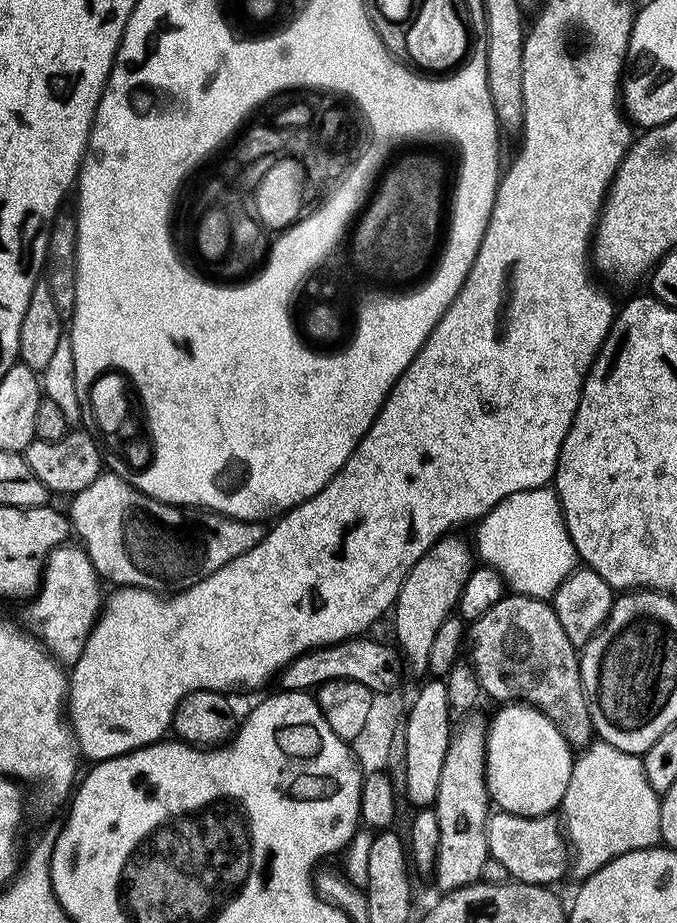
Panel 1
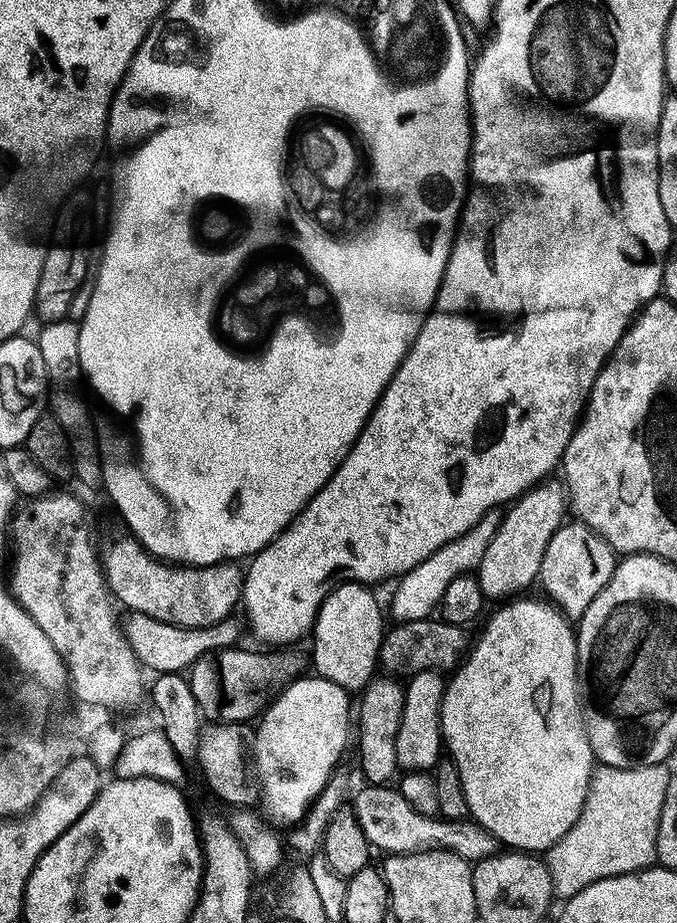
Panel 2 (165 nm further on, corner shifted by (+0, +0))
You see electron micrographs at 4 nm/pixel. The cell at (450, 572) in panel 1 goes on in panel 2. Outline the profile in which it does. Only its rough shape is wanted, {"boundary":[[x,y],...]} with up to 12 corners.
{"boundary":[[376,674],[360,700],[360,768],[369,785],[398,772],[405,685]]}

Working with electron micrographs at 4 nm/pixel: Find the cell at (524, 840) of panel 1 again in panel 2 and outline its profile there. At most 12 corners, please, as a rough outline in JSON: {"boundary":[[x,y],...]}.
{"boundary":[[399,789],[380,794],[379,851],[444,848],[469,862],[495,855],[498,841],[476,821],[414,810]]}

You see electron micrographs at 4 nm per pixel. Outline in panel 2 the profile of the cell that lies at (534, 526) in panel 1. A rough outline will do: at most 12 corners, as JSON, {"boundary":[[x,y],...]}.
{"boundary":[[499,511],[395,581],[392,620],[431,617],[477,567]]}

